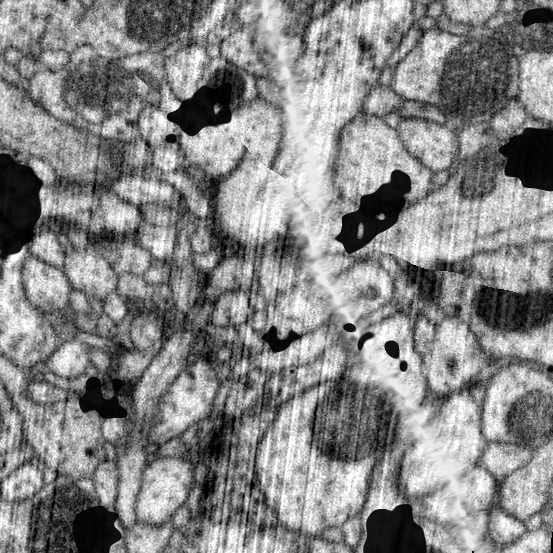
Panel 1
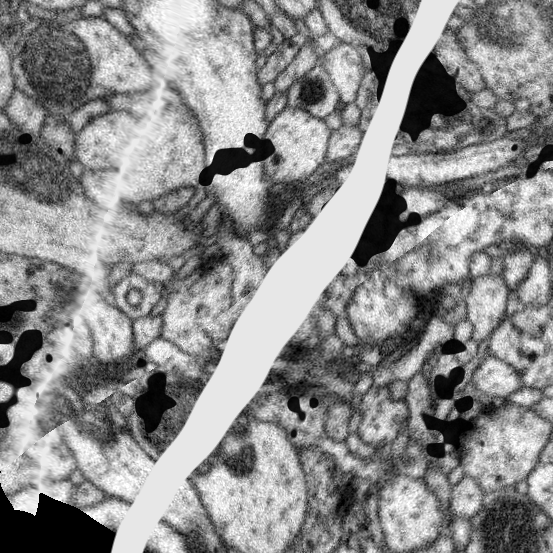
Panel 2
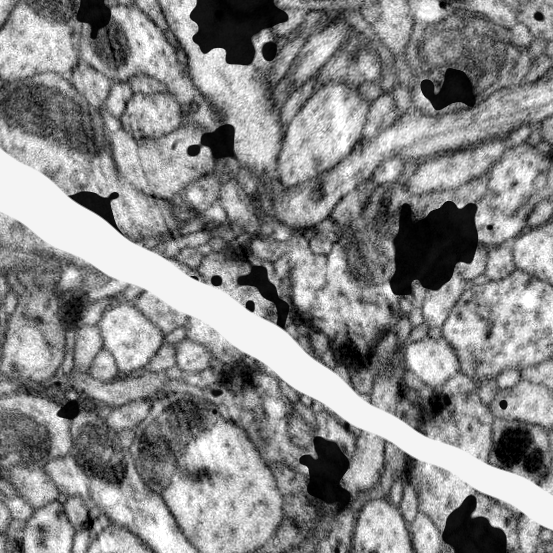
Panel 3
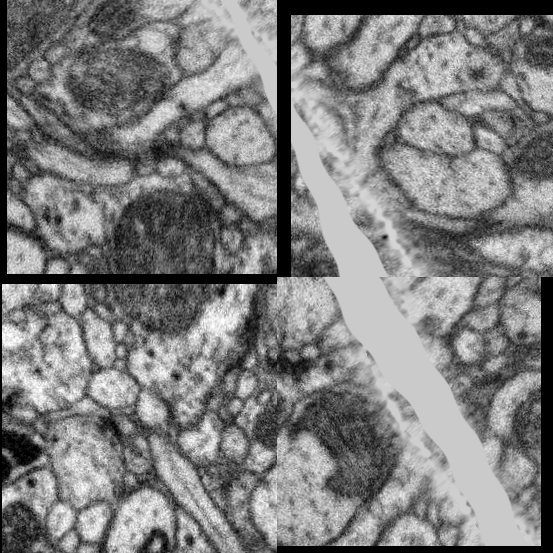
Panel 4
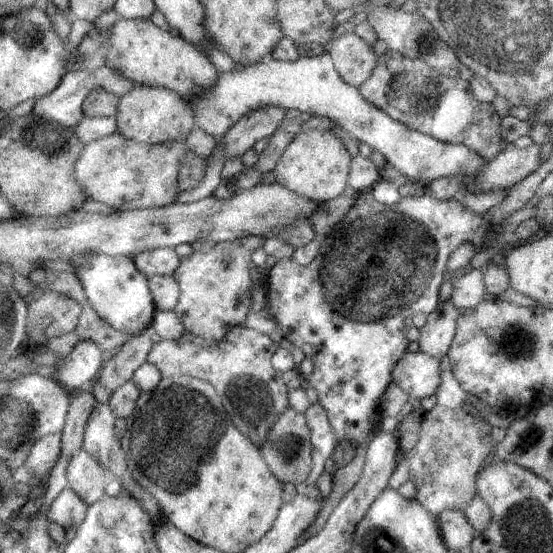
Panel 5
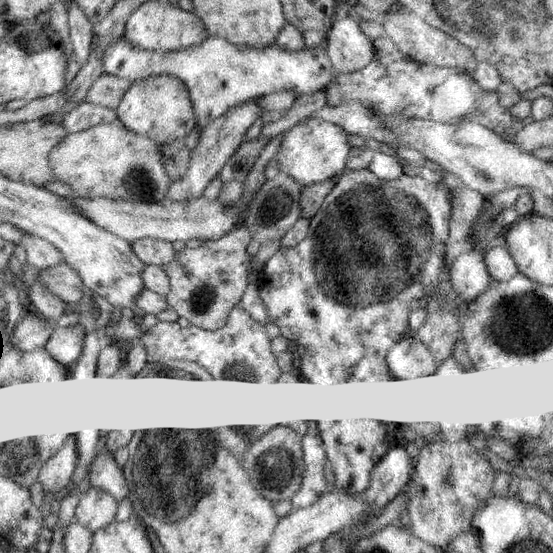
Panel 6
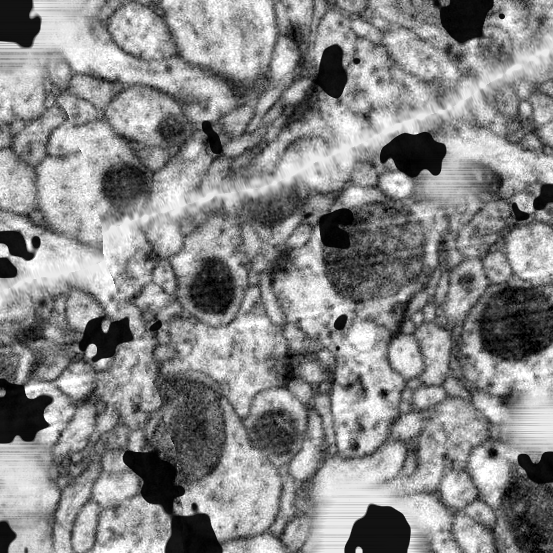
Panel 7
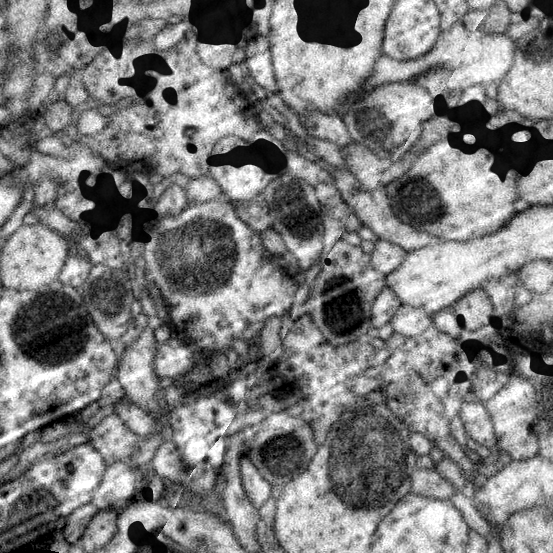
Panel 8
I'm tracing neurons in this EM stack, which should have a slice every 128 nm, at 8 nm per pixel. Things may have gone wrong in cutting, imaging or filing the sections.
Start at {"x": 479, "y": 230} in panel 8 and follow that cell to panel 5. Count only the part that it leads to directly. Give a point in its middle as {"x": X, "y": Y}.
{"x": 129, "y": 176}

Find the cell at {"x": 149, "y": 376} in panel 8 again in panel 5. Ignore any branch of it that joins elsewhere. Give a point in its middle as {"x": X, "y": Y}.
{"x": 439, "y": 330}

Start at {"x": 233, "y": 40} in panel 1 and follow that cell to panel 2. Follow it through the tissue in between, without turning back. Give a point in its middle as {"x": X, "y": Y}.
{"x": 303, "y": 64}

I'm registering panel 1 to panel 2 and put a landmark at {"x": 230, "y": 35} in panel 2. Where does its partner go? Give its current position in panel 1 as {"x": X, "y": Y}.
{"x": 327, "y": 48}

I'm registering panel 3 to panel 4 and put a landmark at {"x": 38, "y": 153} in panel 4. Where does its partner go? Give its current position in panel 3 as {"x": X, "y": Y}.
{"x": 527, "y": 135}

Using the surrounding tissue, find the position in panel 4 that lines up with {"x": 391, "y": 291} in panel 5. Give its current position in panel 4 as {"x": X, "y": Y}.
{"x": 148, "y": 303}

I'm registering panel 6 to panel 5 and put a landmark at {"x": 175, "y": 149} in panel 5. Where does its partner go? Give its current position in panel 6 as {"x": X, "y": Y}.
{"x": 173, "y": 138}

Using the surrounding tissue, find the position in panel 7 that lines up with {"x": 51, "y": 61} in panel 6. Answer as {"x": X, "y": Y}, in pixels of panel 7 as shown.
{"x": 34, "y": 73}

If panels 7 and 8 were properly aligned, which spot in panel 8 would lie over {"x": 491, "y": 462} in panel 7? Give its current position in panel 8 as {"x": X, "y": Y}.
{"x": 74, "y": 468}

